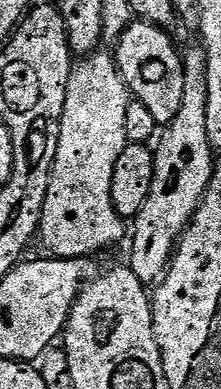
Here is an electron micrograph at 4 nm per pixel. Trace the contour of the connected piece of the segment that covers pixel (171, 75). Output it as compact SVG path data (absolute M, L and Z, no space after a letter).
M133 22L117 41L119 52L114 53L115 63L134 99L139 100L153 114L156 125L166 126L181 110L185 98L185 74L180 49L175 49L170 31L158 28L156 24Z

